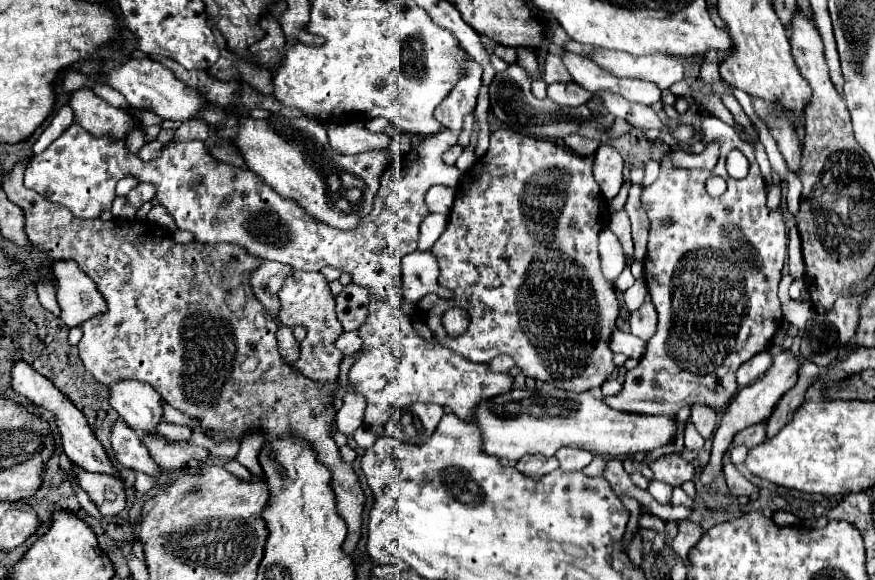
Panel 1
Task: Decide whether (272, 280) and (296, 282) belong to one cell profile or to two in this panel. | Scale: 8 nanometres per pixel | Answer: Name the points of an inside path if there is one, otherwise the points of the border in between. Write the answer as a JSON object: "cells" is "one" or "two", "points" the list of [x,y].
{"cells":"two","points":[[277,317],[281,310],[278,292],[281,290],[289,273],[292,273],[292,270]]}

